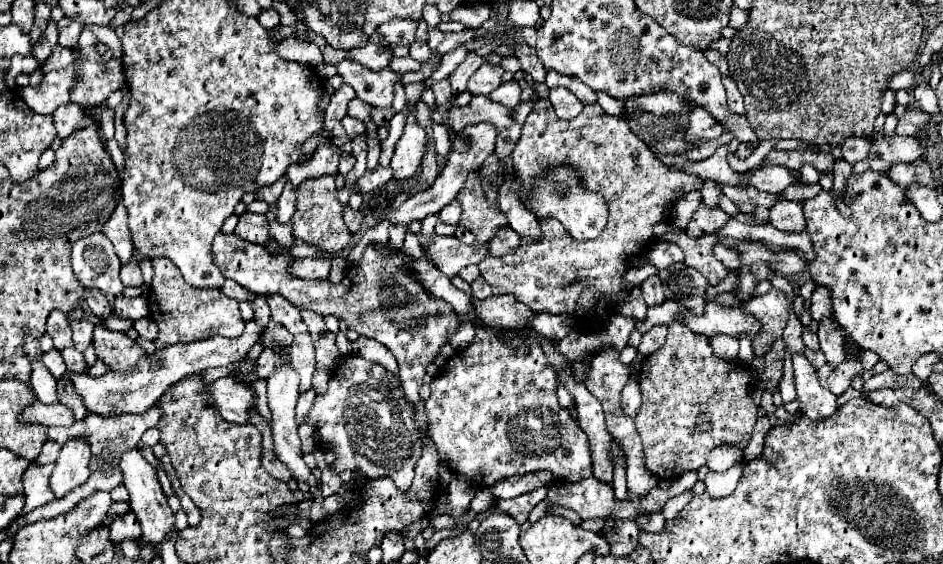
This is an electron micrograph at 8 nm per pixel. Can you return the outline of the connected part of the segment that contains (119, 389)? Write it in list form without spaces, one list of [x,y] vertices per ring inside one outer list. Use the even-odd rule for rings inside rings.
[[[245,322],[245,332],[239,338],[225,340],[225,338],[213,338],[213,340],[197,340],[189,344],[173,344],[163,350],[157,350],[157,354],[149,360],[141,360],[129,376],[117,376],[117,372],[107,372],[101,378],[93,378],[87,372],[77,374],[77,372],[65,372],[65,378],[73,382],[75,392],[83,398],[83,404],[87,412],[97,414],[97,416],[113,416],[113,414],[143,414],[149,410],[157,398],[161,398],[161,392],[169,388],[169,384],[175,384],[177,380],[183,380],[189,376],[189,372],[201,372],[205,368],[215,368],[215,366],[227,366],[231,362],[243,360],[245,354],[253,348],[253,344],[259,340],[261,332],[257,330],[257,322]],[[157,360],[159,364],[153,364]]]

